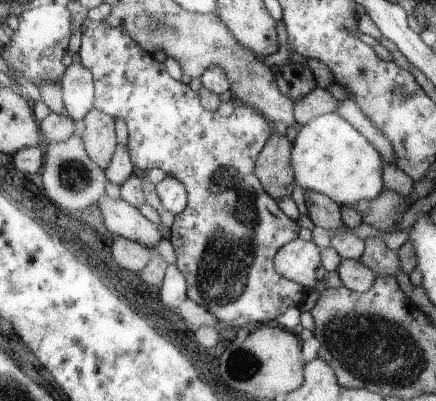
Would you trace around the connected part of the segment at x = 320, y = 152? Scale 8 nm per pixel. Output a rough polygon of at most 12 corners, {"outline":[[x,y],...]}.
{"outline":[[338,114],[299,128],[292,172],[341,208],[384,192],[382,154]]}

